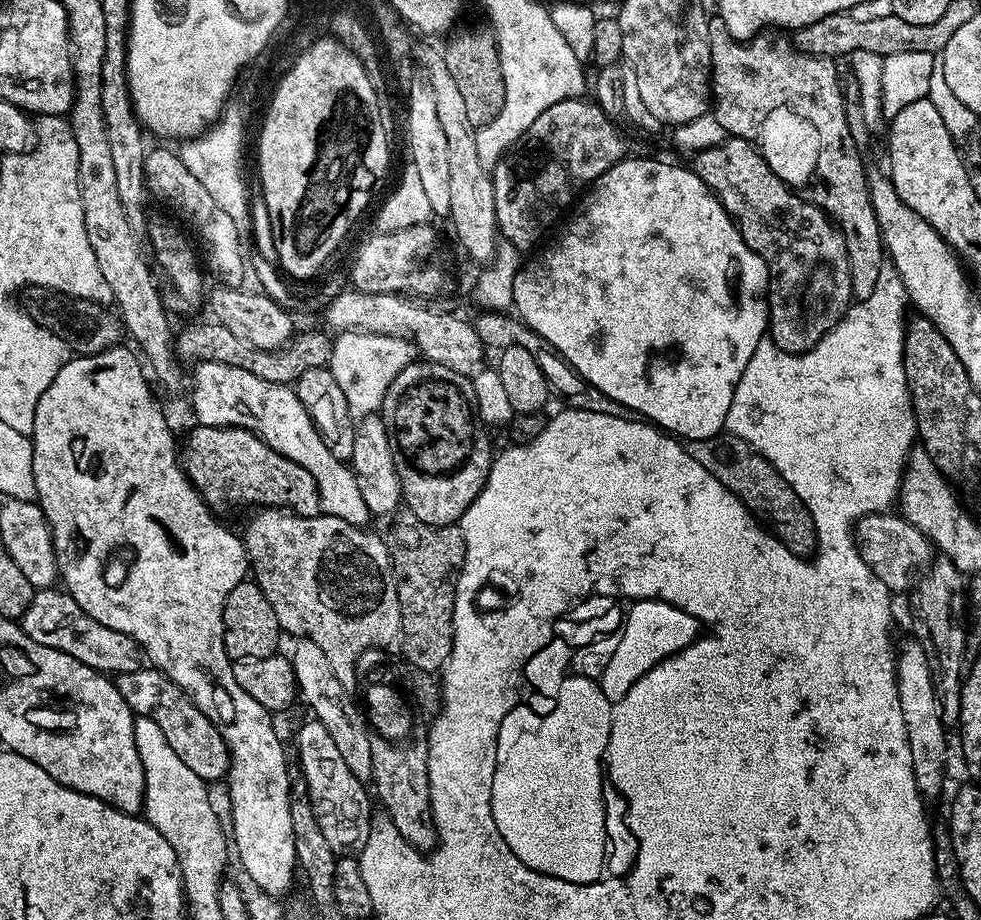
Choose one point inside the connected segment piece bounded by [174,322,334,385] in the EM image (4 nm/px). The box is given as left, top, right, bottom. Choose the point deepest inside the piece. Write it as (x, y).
(307, 350)

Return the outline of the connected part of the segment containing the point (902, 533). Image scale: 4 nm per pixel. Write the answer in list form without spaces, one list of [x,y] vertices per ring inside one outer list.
[[[891,511],[871,512],[857,520],[854,539],[866,566],[870,566],[870,570],[874,570],[878,578],[882,578],[888,591],[893,594],[904,592],[908,587],[909,591],[934,556],[932,541],[927,540],[913,524],[906,522],[903,516],[893,514]]]

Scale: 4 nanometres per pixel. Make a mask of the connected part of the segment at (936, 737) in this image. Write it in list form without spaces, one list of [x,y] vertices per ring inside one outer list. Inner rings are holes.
[[[914,638],[899,645],[896,653],[896,685],[898,702],[902,706],[902,722],[906,722],[906,738],[910,746],[910,758],[914,766],[914,782],[920,795],[936,796],[944,788],[944,763],[948,760],[948,736],[944,733],[946,721],[940,700],[930,674],[930,662],[926,662],[926,650]]]

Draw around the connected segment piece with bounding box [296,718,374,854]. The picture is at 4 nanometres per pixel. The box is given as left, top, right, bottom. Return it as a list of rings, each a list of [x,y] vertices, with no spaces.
[[[314,718],[296,732],[296,756],[300,759],[302,782],[308,788],[308,801],[312,803],[314,818],[322,830],[326,842],[330,842],[337,854],[356,854],[364,847],[372,829],[374,800],[366,789],[365,781],[354,778],[350,766],[346,766],[342,753],[334,746],[326,726]]]

